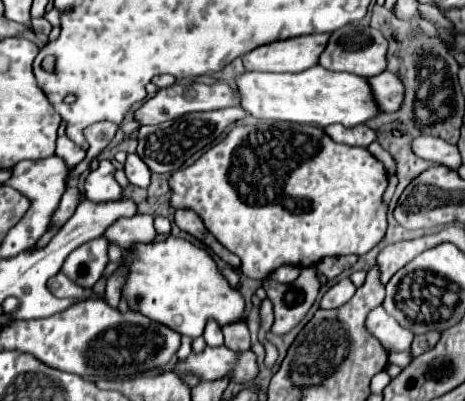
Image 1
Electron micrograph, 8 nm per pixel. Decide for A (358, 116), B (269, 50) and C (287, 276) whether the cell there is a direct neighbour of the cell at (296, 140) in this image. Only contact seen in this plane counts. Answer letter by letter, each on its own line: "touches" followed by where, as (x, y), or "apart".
A: touches (290, 122)
B: apart
C: touches (284, 265)

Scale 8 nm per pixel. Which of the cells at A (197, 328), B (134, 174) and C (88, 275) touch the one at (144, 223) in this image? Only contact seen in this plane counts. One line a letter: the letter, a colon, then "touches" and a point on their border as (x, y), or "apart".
A: touches (139, 242)
B: apart
C: touches (106, 238)

